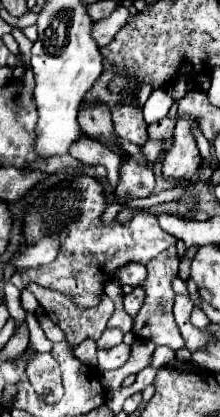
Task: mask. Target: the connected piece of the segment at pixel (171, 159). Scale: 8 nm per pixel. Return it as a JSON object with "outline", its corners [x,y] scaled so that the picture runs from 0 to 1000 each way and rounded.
{"outline":[[[827,278],[800,297],[782,350],[736,379],[736,422],[755,432],[873,432],[909,403],[909,365],[864,321],[873,297],[891,297],[873,278]]]}

